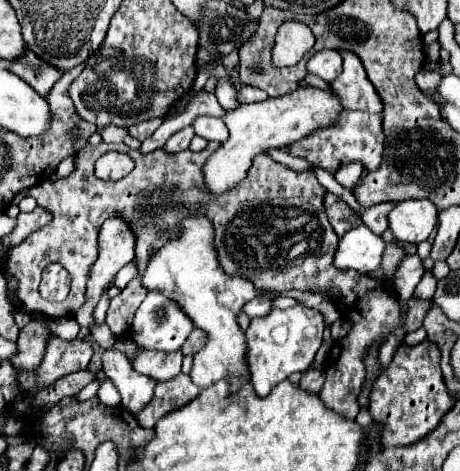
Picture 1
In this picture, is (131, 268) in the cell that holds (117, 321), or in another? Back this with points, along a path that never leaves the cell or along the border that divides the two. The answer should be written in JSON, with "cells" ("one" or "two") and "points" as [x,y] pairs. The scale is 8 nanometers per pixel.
{"cells":"two","points":[[122,291],[127,287],[127,284],[129,284],[129,282],[136,280],[141,275]]}

